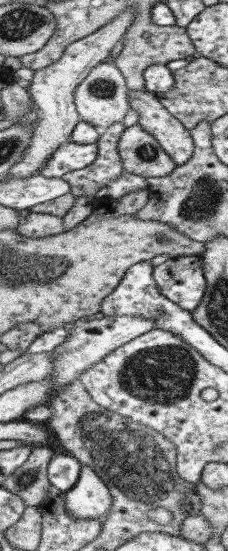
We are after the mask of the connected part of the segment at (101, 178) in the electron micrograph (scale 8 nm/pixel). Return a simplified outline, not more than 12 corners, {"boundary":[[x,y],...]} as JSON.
{"boundary":[[123,121],[102,130],[98,157],[61,177],[76,198],[95,197],[125,172]]}

